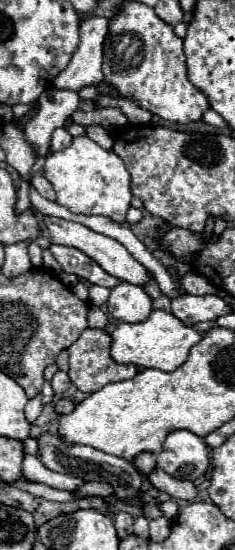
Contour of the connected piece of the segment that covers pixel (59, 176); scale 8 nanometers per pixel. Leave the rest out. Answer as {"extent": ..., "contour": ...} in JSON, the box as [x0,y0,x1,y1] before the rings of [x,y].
{"extent":[44,137,132,223],"contour":[[[74,137],[66,149],[46,155],[44,175],[56,191],[56,201],[72,213],[106,215],[118,223],[126,221],[126,211],[130,209],[132,201],[132,177],[114,151],[102,149],[90,137]]]}

